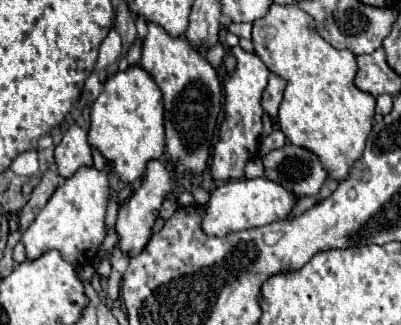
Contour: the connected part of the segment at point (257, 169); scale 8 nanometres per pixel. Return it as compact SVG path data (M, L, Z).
M251 159L245 167L245 177L247 179L255 179L255 177L263 177L263 163L261 159Z

